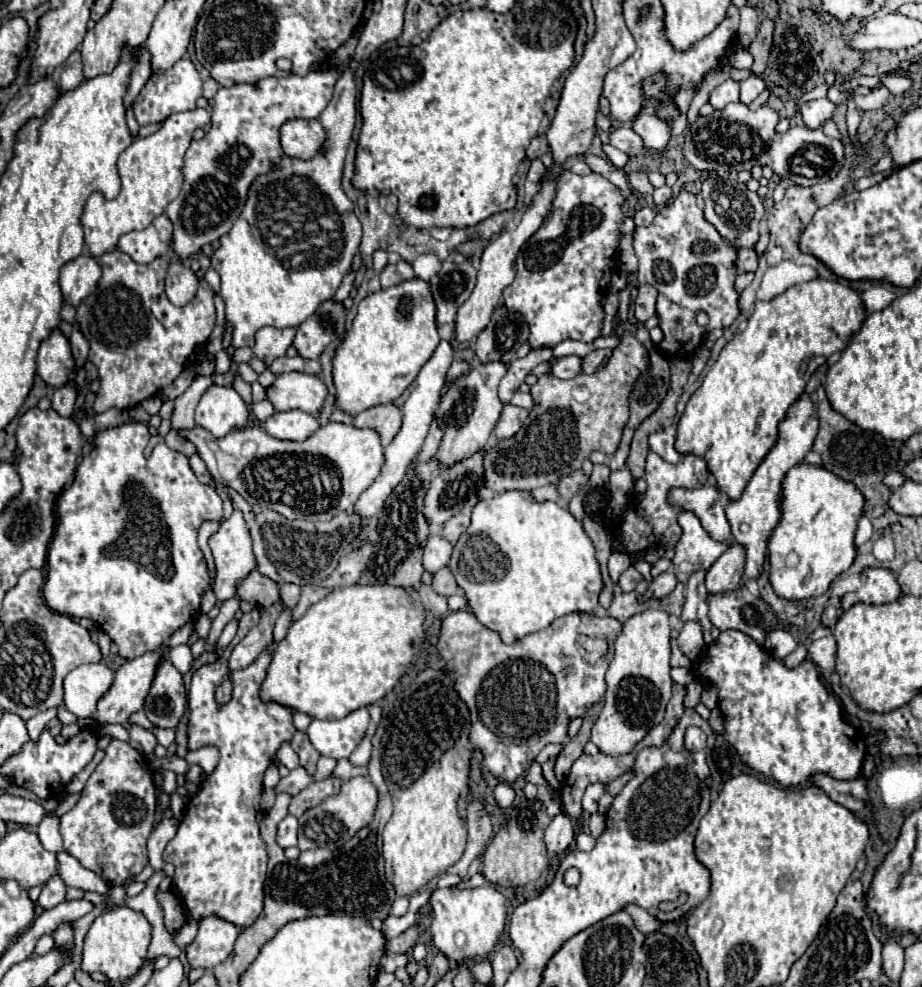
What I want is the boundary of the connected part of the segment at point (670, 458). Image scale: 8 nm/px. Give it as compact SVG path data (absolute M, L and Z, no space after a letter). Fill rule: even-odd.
M656 431L654 435L648 437L648 445L654 453L658 453L666 463L678 463L682 459L682 455L674 449L674 437L664 433L664 431Z

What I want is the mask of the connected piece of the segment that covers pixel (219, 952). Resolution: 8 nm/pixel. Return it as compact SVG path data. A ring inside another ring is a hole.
M204 917L198 921L196 939L186 947L188 963L192 967L214 969L234 947L240 927L220 917Z

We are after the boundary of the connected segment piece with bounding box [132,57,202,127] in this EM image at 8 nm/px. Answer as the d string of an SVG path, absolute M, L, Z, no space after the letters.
M188 57L180 59L172 69L164 71L164 73L154 73L148 83L142 87L140 95L134 99L134 117L138 121L138 125L148 125L148 123L160 123L162 119L166 119L166 115L172 113L180 113L180 111L190 111L196 107L196 99L202 95L202 79L200 73L196 71L196 67L192 65L192 61Z

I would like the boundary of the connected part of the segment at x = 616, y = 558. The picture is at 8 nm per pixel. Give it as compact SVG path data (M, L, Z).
M614 551L608 559L608 573L610 573L610 579L614 583L618 583L618 575L628 569L632 563L630 563L630 555L626 551Z

